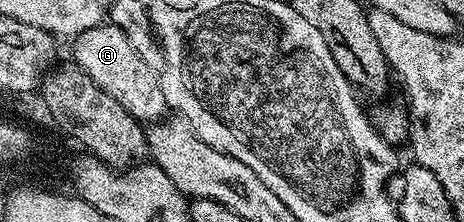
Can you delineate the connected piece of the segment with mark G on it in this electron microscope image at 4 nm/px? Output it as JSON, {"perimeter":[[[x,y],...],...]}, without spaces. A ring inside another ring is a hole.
{"perimeter":[[[105,22],[86,30],[75,37],[71,59],[94,82],[118,102],[135,120],[141,122],[156,122],[166,112],[168,103],[160,89],[158,78],[154,70],[150,70],[148,63],[137,54],[136,48],[126,38],[126,34],[116,24]]]}

